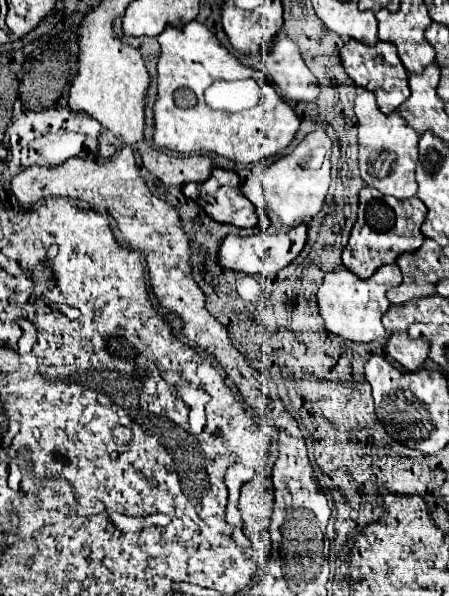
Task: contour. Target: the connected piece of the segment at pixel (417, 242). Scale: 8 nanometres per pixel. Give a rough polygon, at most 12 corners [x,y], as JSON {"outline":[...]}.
{"outline":[[365,187],[343,265],[367,279],[423,245],[427,209]]}

